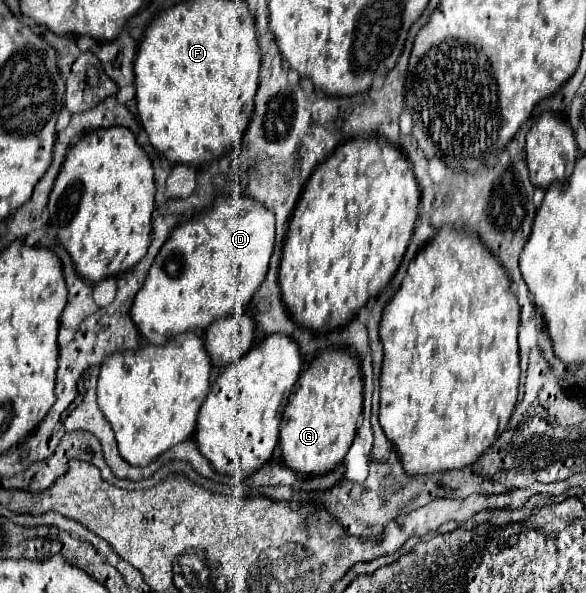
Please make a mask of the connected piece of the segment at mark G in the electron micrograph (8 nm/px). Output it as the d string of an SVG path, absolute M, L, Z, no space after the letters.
M347 349L317 355L299 375L283 411L279 433L283 463L301 475L317 475L337 467L351 447L361 411L363 377L359 361Z

